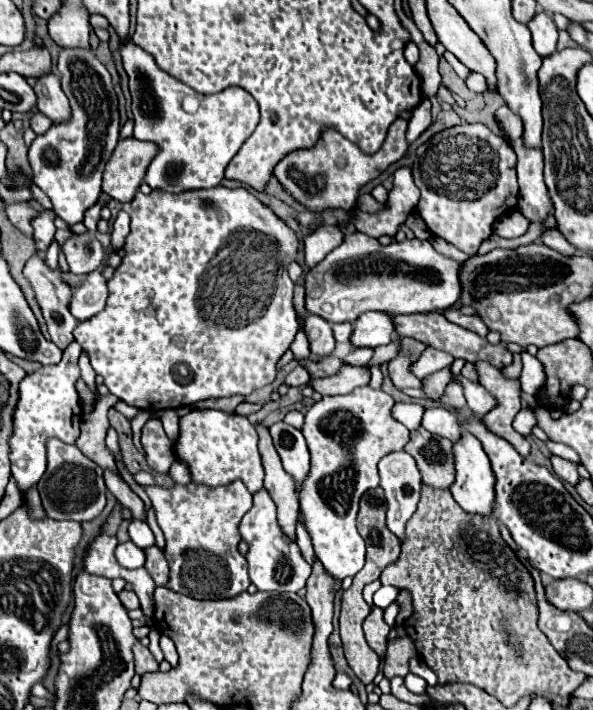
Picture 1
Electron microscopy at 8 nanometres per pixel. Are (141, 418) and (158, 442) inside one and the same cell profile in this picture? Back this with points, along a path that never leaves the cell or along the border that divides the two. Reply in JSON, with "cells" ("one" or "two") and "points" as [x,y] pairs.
{"cells":"two","points":[[145,455],[144,447],[140,443],[140,437],[142,437],[144,425],[153,416]]}

